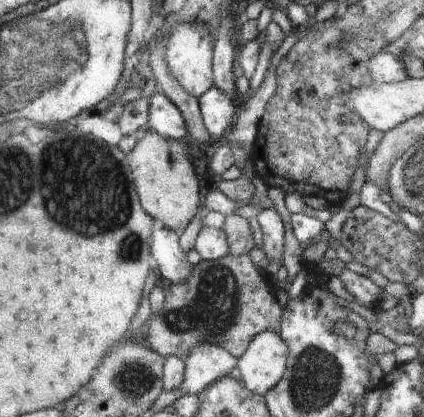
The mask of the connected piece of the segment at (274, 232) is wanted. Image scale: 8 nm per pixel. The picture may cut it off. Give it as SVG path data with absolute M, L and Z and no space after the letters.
M264 209L257 216L258 222L262 227L263 237L261 243L267 257L272 261L282 258L285 243L285 225L281 216L275 209Z

